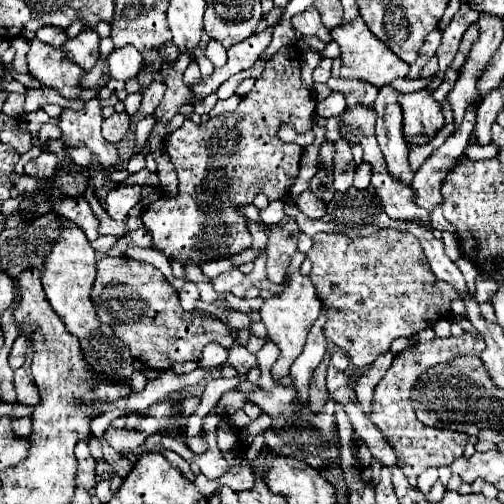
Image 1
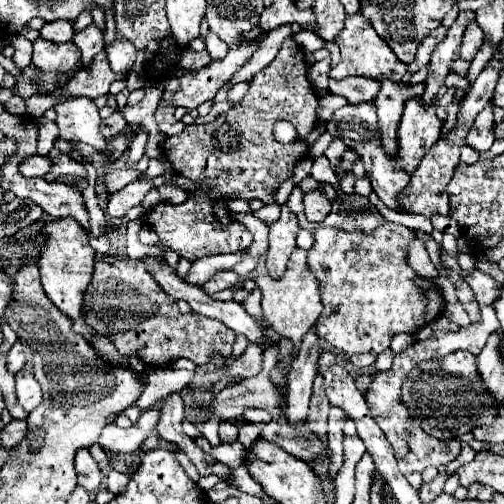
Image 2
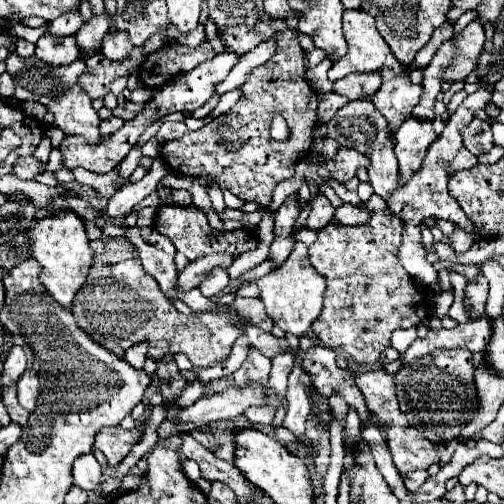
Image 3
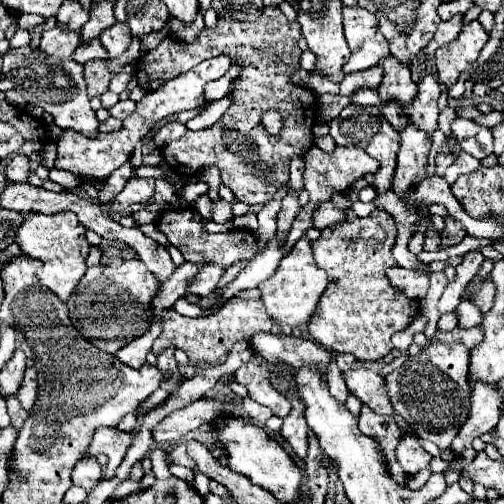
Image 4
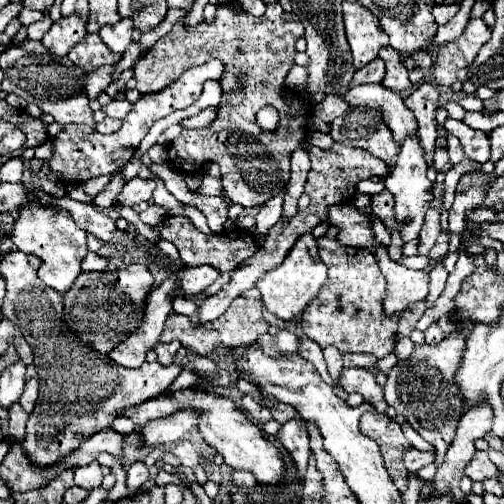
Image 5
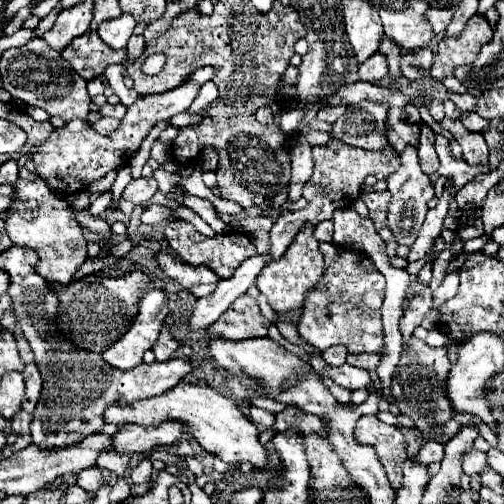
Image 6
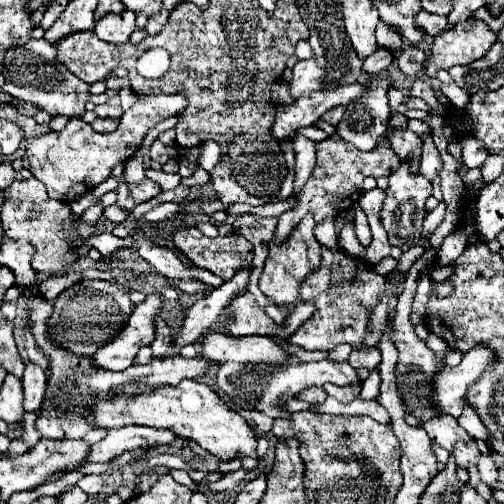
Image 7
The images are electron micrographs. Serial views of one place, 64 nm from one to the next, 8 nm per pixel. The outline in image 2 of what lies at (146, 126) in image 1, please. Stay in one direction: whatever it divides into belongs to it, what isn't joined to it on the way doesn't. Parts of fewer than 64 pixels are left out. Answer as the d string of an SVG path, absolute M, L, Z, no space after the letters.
M144 128L136 134L136 138L130 142L130 154L128 154L128 168L134 168L138 164L138 160L144 154L144 146L146 146L148 134L144 132Z

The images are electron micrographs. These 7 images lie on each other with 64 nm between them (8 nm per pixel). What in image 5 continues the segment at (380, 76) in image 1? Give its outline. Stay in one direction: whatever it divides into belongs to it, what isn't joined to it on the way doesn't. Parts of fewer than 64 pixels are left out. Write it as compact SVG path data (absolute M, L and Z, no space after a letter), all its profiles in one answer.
M344 2L344 24L356 68L372 62L378 50L388 44L378 18L360 2Z

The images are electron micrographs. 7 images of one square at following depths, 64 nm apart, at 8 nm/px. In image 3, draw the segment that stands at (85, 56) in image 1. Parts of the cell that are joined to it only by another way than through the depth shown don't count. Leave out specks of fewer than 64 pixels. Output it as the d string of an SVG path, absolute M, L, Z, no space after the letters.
M104 12L100 16L92 16L90 22L82 24L82 28L76 32L76 42L82 48L82 52L98 52L100 50L100 40L108 32L112 24L112 18Z

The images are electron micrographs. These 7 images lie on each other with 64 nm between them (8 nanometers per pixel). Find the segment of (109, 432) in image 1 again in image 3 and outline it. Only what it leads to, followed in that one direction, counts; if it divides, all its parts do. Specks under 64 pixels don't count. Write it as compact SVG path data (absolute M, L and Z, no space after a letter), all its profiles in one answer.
M120 426L112 428L100 428L96 434L94 448L100 450L108 458L108 466L118 466L122 458L130 452L130 448L140 440L142 432L138 428L124 430Z

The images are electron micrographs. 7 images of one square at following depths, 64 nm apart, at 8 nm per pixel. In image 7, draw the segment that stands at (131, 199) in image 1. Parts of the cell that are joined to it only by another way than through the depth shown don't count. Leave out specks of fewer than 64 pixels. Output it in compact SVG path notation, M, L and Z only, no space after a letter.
M146 178L142 184L130 186L130 192L132 192L132 198L134 198L136 202L146 202L146 200L154 198L154 196L160 192L160 186L158 186L156 182L152 182L152 180Z

